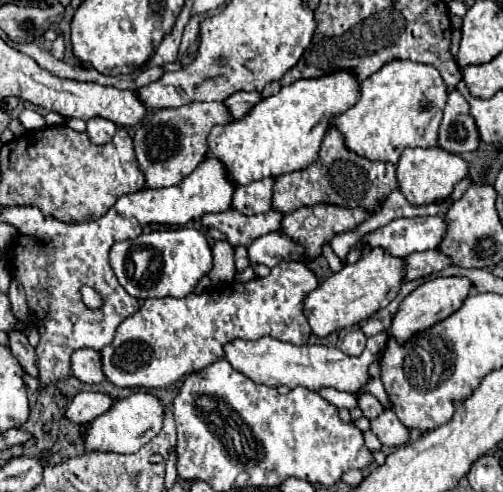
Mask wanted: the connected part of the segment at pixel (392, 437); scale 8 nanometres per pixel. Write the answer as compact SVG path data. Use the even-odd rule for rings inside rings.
M384 409L376 419L372 419L370 429L376 433L380 443L386 447L398 447L406 443L410 435L410 431L404 429L404 425L400 425L398 417L390 409Z

